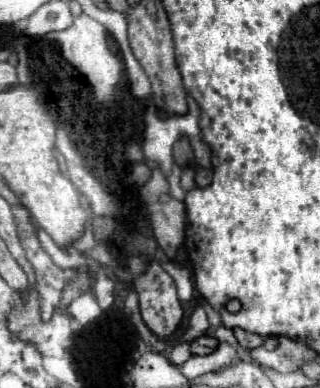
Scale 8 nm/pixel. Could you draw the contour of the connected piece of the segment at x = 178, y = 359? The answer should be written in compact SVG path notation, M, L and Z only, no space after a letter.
M179 342L179 344L169 352L169 356L171 356L171 364L175 364L175 366L183 366L183 364L191 358L191 350L189 350L189 346L191 346L191 342Z

